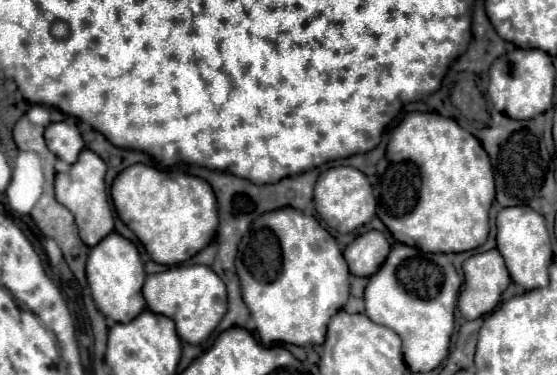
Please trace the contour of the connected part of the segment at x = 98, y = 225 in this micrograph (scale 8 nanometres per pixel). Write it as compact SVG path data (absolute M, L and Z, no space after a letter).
M84 149L80 153L80 159L70 167L70 171L56 173L54 179L56 201L62 203L74 215L76 225L80 229L80 239L84 239L88 247L94 247L96 243L100 243L100 239L104 239L108 233L114 231L114 217L106 197L104 175L106 175L106 163L94 151Z

